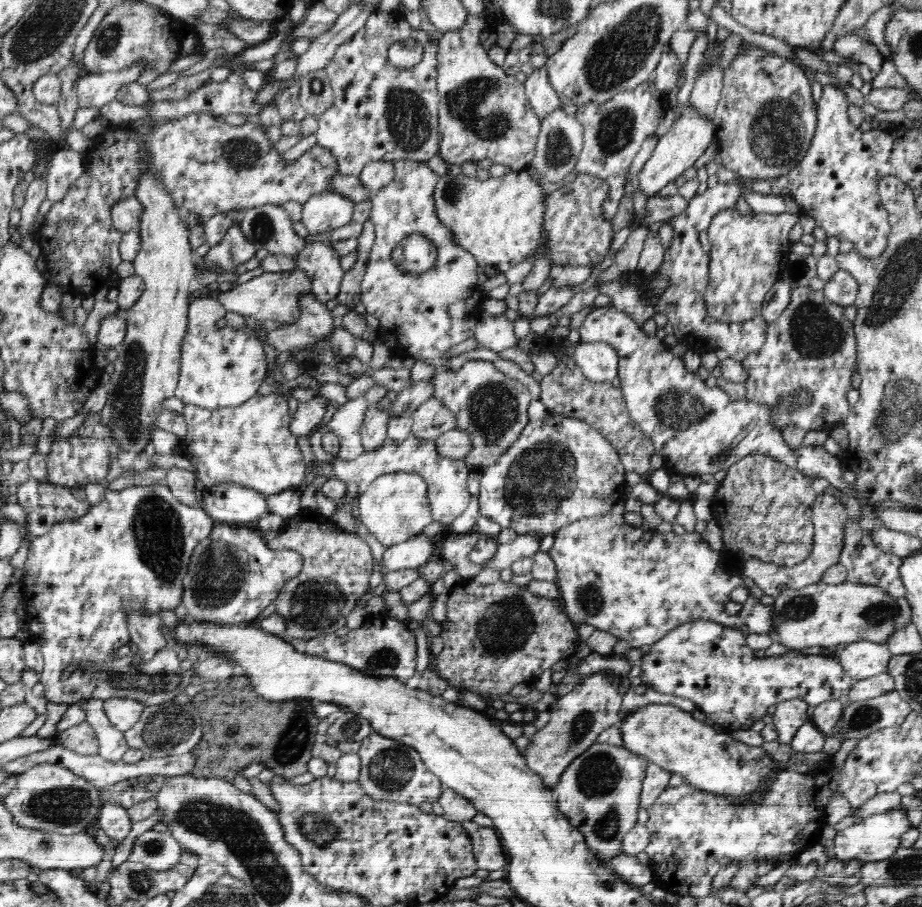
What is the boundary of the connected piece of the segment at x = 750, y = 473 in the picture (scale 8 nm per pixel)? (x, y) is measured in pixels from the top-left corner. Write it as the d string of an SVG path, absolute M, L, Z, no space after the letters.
M751 454L728 468L711 500L713 518L722 528L726 553L740 553L743 558L758 558L770 565L792 567L806 560L812 552L814 525L812 506L817 498L812 478L778 462L768 455Z

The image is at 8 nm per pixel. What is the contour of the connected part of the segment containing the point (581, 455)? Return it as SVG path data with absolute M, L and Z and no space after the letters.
M549 411L540 420L529 421L518 440L482 473L479 483L479 513L503 528L511 528L518 535L542 533L555 535L571 522L606 514L616 503L626 498L626 470L616 449L587 422L572 416Z

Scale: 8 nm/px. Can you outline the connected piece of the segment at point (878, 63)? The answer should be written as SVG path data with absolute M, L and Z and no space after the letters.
M853 34L849 37L836 39L833 51L840 57L856 60L864 82L872 82L880 72L884 62L883 55L874 44L870 45Z

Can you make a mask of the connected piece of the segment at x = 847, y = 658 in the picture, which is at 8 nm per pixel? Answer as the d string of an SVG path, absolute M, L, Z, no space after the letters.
M858 641L841 646L836 659L850 679L856 682L887 673L892 655L884 643Z

